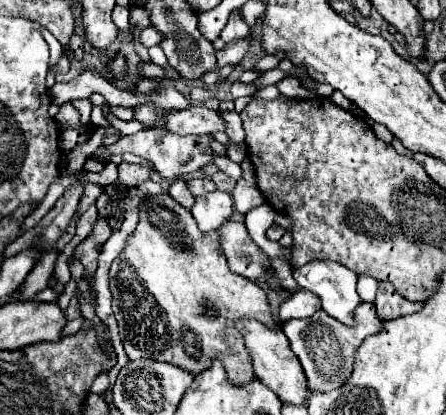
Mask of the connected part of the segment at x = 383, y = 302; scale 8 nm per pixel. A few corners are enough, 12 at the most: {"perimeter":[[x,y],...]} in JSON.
{"perimeter":[[381,281],[377,317],[395,319],[415,313],[423,303],[401,297],[389,281]]}

